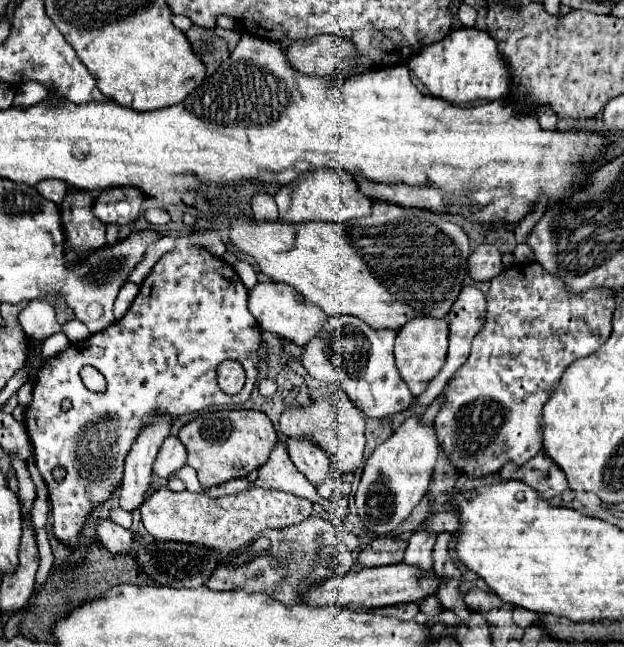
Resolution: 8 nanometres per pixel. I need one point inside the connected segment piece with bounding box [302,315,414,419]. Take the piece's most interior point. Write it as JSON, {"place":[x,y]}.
{"place":[360,358]}

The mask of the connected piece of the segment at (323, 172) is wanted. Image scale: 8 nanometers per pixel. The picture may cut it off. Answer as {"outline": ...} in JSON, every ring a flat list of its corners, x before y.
{"outline":[[320,169,314,173,304,173,302,179,296,183,286,185,276,191,274,195,278,205,278,221,280,223,302,223,302,221,350,221,358,217,366,217,372,211,372,201,358,191,356,181,350,173,336,171,336,169]]}

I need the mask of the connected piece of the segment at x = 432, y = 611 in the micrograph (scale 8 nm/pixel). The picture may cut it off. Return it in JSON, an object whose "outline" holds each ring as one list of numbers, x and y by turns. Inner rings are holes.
{"outline":[[430,595,428,599,422,599,420,611,422,611,424,615,440,615,440,613,442,613,442,605,440,605,440,601,438,601,436,595]]}

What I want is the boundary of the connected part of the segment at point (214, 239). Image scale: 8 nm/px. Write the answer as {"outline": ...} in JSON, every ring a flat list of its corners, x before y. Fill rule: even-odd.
{"outline":[[212,229,210,231,198,231,198,233,192,233,188,237,192,241,196,241,198,245,202,245,204,249,210,249,210,253,214,253,218,257,222,257,226,253,226,249,228,249,228,245,224,243,220,231,212,231]]}

